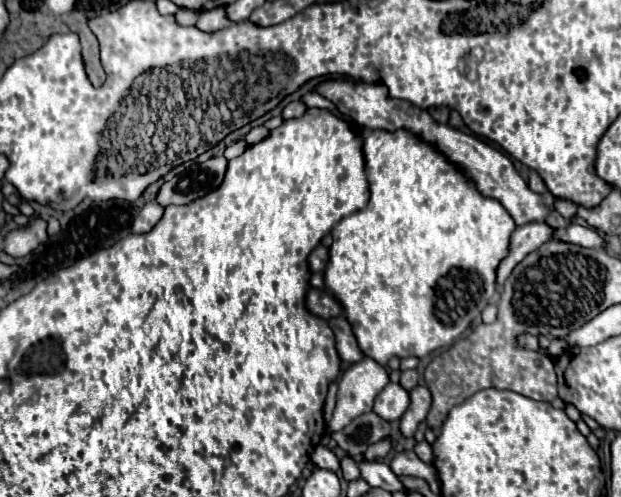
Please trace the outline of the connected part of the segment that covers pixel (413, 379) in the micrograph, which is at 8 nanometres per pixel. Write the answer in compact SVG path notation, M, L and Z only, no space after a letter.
M402 370L400 386L406 390L412 390L416 384L418 384L418 372L416 370Z

